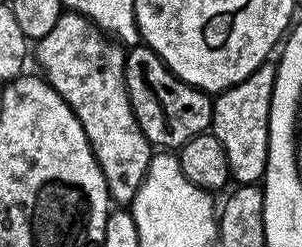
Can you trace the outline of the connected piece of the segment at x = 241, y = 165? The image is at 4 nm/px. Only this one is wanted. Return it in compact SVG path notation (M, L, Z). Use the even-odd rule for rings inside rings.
M267 61L244 81L232 85L214 99L212 133L224 145L231 180L238 185L254 185L266 175L268 165L268 113L272 109L272 85L276 66Z

